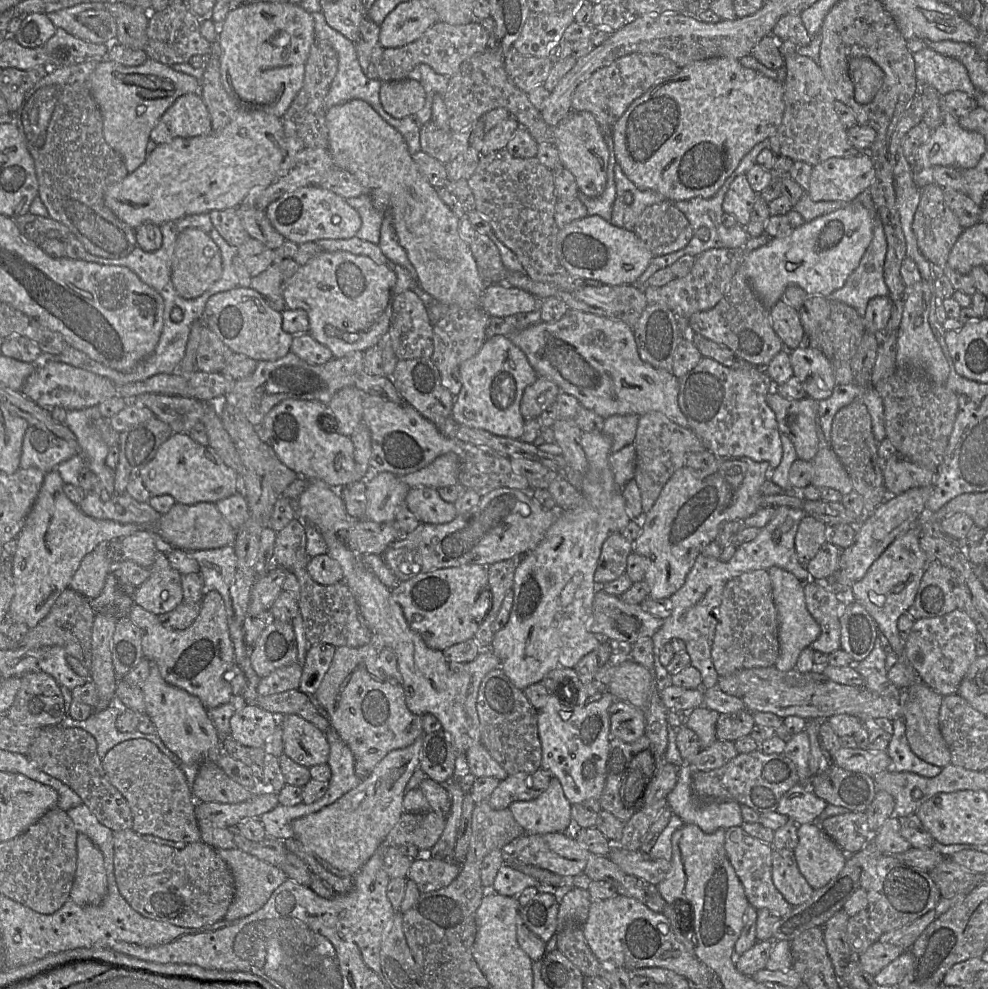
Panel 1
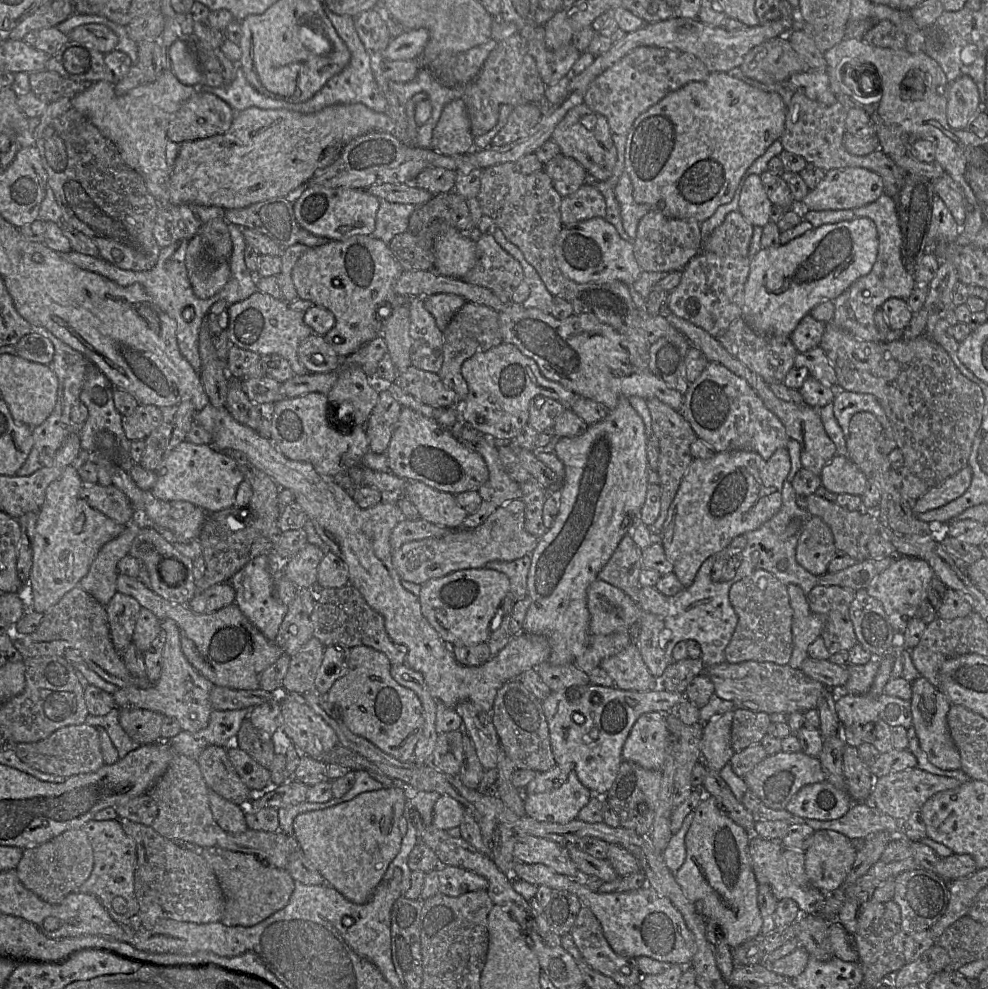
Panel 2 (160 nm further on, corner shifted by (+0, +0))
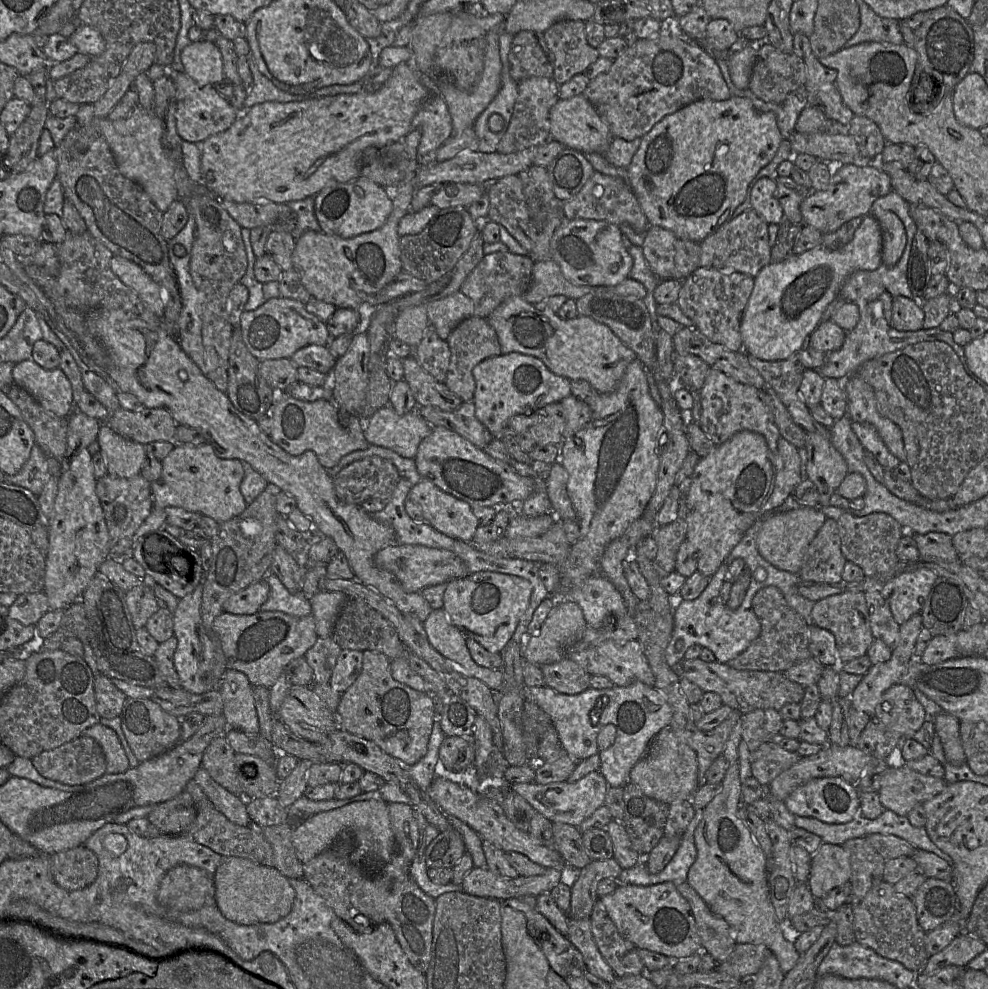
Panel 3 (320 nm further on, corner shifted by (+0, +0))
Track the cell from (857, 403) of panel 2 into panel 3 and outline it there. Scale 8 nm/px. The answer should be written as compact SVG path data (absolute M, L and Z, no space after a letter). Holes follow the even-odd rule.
M851 421L851 428L865 451L871 452L881 466L893 470L901 462L886 447L875 427L868 423Z

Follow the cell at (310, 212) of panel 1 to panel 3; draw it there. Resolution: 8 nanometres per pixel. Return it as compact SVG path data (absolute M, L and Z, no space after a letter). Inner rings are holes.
M364 177L352 182L327 185L315 196L315 216L322 232L342 238L353 238L381 228L392 209L393 201L386 190Z

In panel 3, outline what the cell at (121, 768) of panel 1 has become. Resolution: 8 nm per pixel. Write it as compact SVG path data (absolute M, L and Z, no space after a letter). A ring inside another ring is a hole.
M191 779L185 786L185 792L189 793L197 808L197 816L194 824L188 832L179 835L187 835L195 842L206 846L223 857L240 857L249 859L255 863L273 867L273 850L256 826L240 826L228 820L217 810L201 787Z

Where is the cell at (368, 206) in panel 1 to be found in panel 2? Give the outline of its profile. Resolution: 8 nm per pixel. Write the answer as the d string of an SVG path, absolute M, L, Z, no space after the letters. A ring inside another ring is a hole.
M385 200L380 201L376 215L375 230L371 236L389 246L395 236L408 230L409 219L416 211L417 206L413 204L392 203Z

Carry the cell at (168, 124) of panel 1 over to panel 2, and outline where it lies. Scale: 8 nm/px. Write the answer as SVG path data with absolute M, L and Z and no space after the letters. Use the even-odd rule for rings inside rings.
M198 90L175 113L167 138L175 143L206 139L226 132L236 112L216 95Z

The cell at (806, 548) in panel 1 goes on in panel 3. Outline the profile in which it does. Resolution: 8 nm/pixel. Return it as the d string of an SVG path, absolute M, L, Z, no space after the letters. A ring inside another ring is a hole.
M827 518L807 548L799 575L802 581L836 584L842 581L846 562L837 521Z

